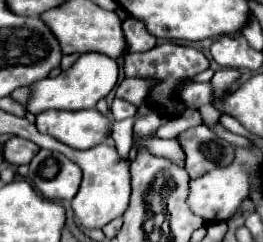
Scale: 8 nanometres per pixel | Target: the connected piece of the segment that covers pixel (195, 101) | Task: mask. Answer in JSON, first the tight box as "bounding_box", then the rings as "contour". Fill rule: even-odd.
{"bounding_box":[182,83,216,107],"contour":[[[192,83],[182,91],[182,101],[186,107],[202,107],[206,103],[216,103],[210,83]]]}

